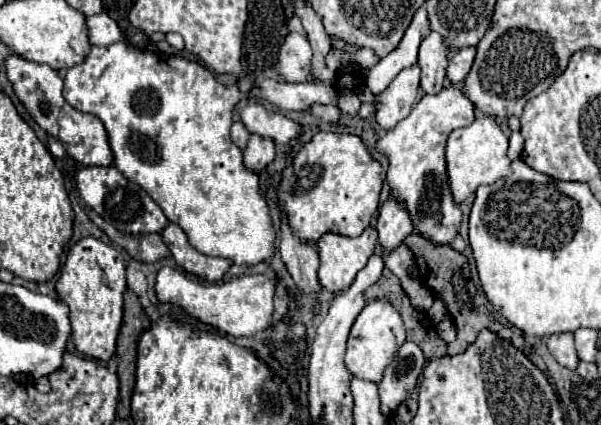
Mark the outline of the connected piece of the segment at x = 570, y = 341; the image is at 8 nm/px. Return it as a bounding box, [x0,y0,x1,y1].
[546,333,578,369]

